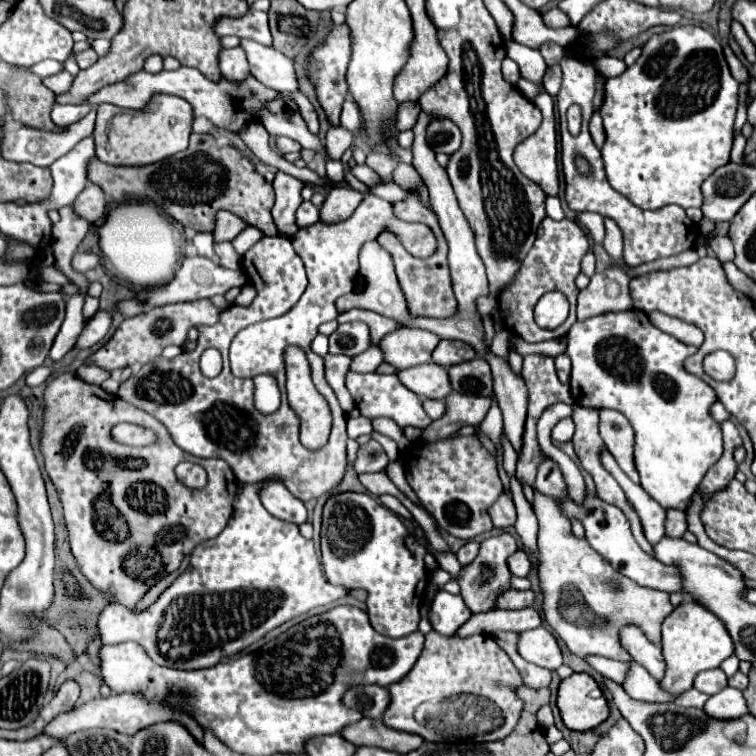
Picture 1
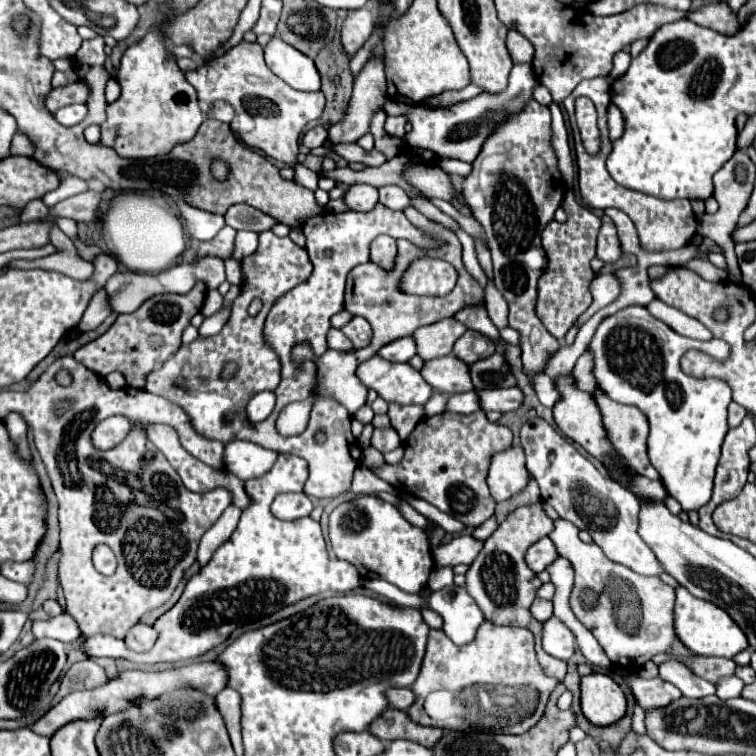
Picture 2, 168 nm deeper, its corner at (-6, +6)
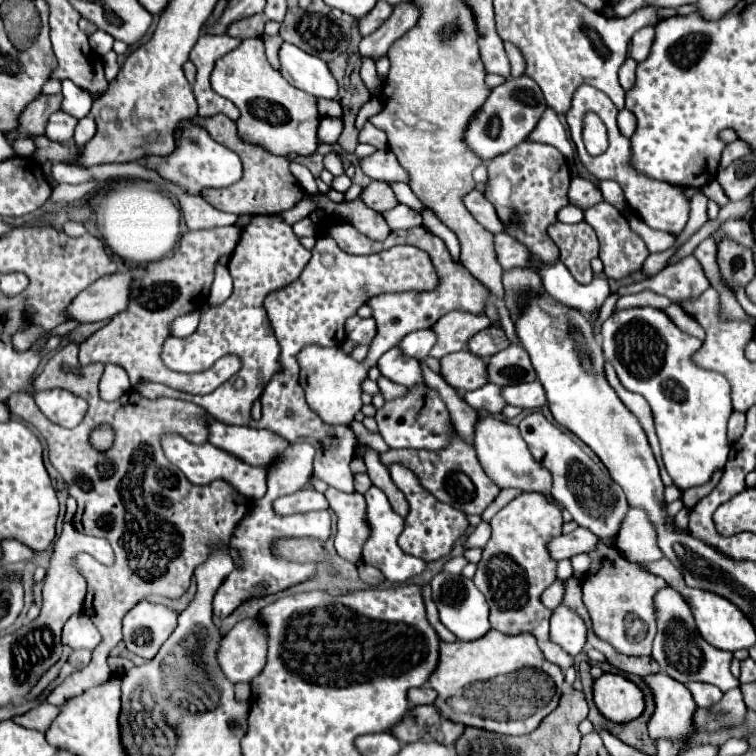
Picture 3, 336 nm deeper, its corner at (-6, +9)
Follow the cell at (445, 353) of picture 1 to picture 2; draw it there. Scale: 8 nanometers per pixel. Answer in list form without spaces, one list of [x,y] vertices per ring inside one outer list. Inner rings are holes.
[[[467,330],[467,332],[457,340],[457,344],[455,344],[455,348],[453,348],[453,354],[455,354],[457,358],[461,356],[461,360],[463,360],[463,362],[467,362],[467,364],[473,364],[473,362],[477,362],[477,360],[485,358],[487,354],[477,356],[477,354],[473,352],[473,342],[475,342],[475,338],[477,338],[477,332]]]

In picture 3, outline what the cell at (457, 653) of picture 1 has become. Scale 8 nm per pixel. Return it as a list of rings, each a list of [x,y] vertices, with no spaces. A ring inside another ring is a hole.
[[[491,629],[489,635],[483,635],[481,639],[475,639],[475,641],[469,641],[469,643],[463,643],[463,641],[445,643],[445,641],[441,641],[441,643],[439,643],[439,663],[437,663],[435,671],[433,671],[433,675],[429,675],[429,679],[427,679],[427,687],[433,687],[433,689],[437,691],[437,695],[439,695],[433,705],[439,709],[439,713],[441,713],[443,717],[447,717],[449,721],[457,721],[457,723],[463,723],[463,725],[479,727],[479,729],[493,731],[493,733],[501,733],[501,735],[529,735],[531,731],[535,731],[537,725],[543,721],[543,717],[547,717],[547,715],[557,707],[559,697],[561,697],[561,685],[563,685],[563,673],[561,673],[561,669],[559,669],[557,665],[551,665],[551,663],[541,655],[541,651],[539,651],[539,647],[537,647],[537,639],[535,639],[531,633],[507,635],[507,633],[501,633],[501,631],[497,631],[497,629]],[[467,693],[471,693],[471,697],[477,699],[477,713],[463,713],[463,715],[461,715],[461,713],[455,713],[455,711],[451,711],[451,709],[447,707],[447,699],[449,699],[449,697],[453,697],[453,695],[467,695]]]

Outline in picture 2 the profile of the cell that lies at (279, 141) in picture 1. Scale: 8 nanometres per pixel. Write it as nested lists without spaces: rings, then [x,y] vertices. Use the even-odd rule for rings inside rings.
[[[315,126],[315,128],[311,128],[311,130],[303,136],[303,144],[305,144],[307,148],[323,146],[325,140],[327,140],[327,128],[325,128],[325,126]]]

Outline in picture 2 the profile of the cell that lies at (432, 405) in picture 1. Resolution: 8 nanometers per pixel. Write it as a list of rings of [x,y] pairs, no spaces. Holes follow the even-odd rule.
[[[477,390],[449,396],[447,410],[449,410],[449,412],[457,412],[457,414],[471,414],[471,412],[481,410],[481,406],[479,406],[479,402],[477,402]]]

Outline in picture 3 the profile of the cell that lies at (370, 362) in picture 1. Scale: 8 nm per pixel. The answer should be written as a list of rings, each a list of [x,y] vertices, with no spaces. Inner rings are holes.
[[[419,329],[419,331],[413,331],[409,333],[401,343],[399,343],[399,349],[407,355],[407,357],[413,357],[413,359],[425,359],[431,351],[435,343],[435,335],[431,329]]]

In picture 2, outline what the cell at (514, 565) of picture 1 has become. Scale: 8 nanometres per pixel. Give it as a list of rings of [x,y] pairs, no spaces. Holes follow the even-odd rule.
[[[545,536],[545,538],[541,538],[539,542],[535,542],[535,544],[527,550],[525,560],[527,560],[529,568],[539,574],[539,572],[543,572],[549,564],[553,564],[557,556],[559,556],[559,554],[557,554],[553,542]]]

